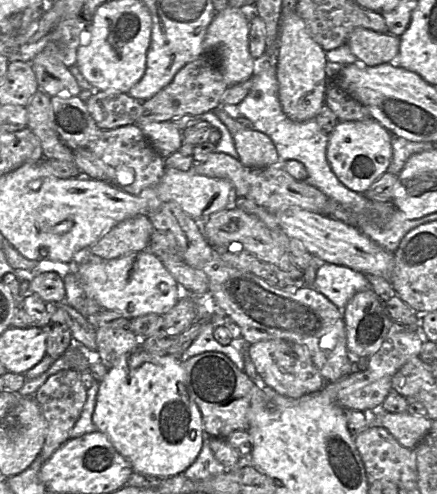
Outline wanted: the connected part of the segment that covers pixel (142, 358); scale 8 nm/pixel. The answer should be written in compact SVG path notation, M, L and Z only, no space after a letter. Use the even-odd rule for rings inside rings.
M141 348L109 369L99 382L92 420L97 430L104 433L114 448L130 462L134 472L161 478L183 473L197 458L205 436L202 416L189 395L181 361L171 354L152 354Z

